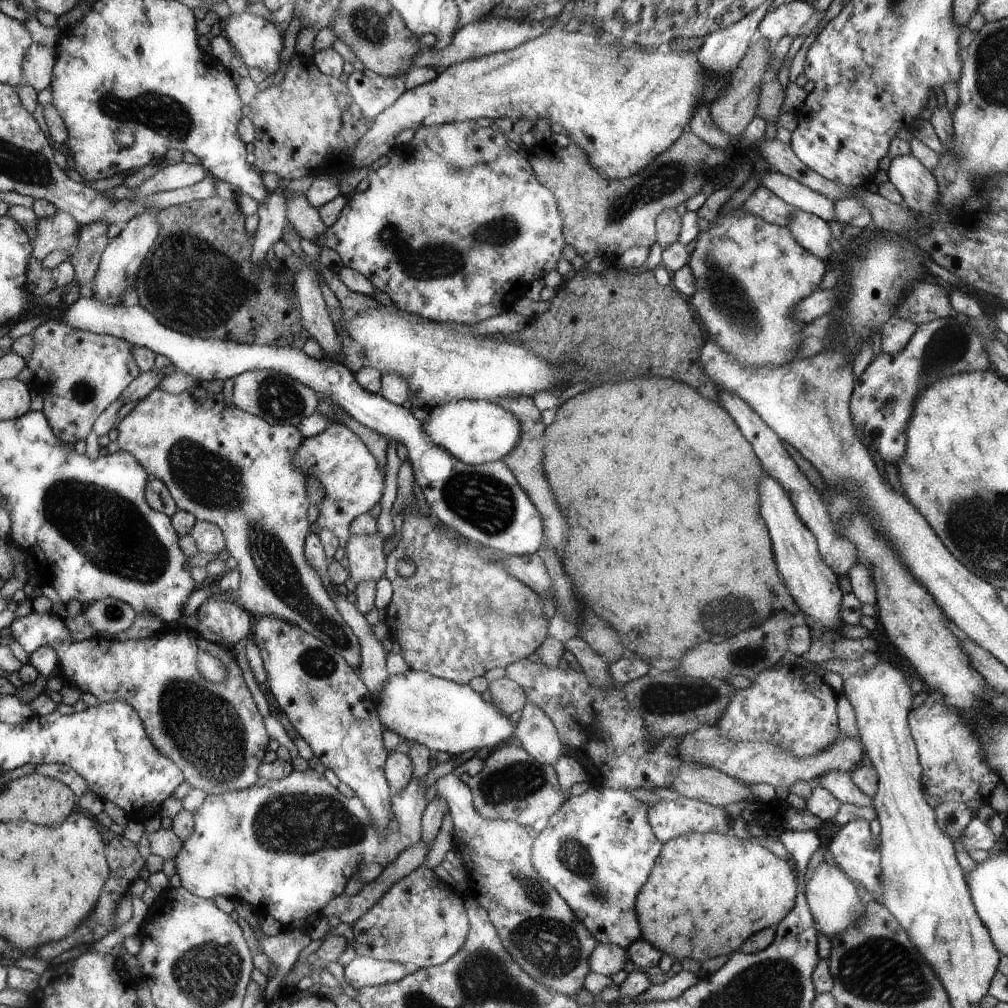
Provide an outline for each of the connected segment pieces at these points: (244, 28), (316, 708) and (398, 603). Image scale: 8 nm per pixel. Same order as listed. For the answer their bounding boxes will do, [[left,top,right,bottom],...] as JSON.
[[222,12,284,77],[252,616,394,842],[384,502,548,685]]

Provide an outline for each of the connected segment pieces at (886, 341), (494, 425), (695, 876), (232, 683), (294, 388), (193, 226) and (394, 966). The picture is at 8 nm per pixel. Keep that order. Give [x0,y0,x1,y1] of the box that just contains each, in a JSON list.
[[881,316,917,354],[421,399,522,466],[635,832,799,963],[12,611,268,794],[233,369,320,426],[135,195,311,350],[344,955,408,989]]

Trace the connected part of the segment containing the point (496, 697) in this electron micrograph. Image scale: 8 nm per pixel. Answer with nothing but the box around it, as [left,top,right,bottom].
[488,678,527,716]

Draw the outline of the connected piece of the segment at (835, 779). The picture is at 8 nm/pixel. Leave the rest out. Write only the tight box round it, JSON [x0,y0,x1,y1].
[818,771,872,806]

